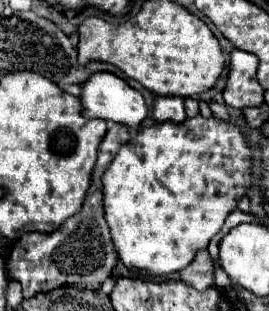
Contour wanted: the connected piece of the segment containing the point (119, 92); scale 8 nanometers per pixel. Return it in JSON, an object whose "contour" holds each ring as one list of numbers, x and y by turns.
{"contour":[[95,72,81,84,81,114,85,118,103,118,123,126,139,126,141,120,147,116,147,106,143,96,131,88,123,78,115,76,113,72]]}

